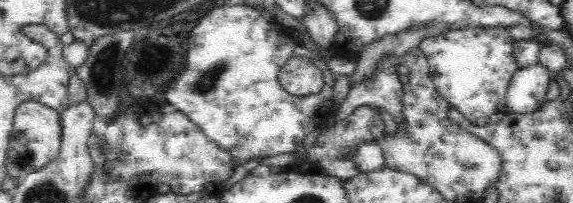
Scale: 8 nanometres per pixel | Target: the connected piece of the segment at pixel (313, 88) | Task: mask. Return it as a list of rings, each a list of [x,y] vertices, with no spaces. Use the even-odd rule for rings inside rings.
[[[302,55],[286,61],[278,76],[283,87],[297,97],[323,91],[324,81],[320,69]]]

